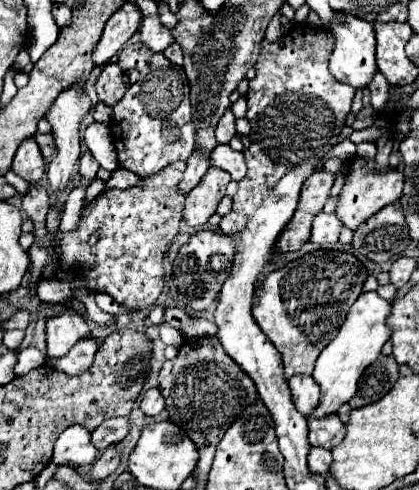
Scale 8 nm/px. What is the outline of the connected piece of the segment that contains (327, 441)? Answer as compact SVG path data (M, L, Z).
M327 417L325 421L307 419L307 423L309 423L309 443L313 447L333 449L345 437L345 425L341 423L339 417Z

